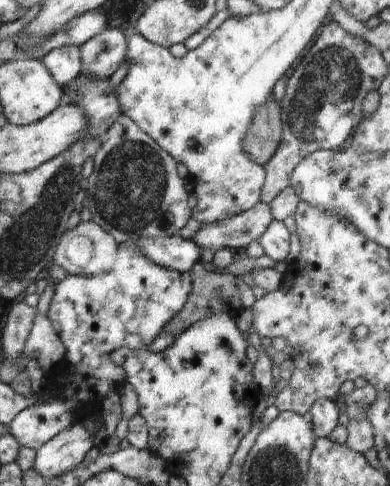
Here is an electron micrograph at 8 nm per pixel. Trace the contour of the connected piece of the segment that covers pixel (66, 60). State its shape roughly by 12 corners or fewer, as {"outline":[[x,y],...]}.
{"outline":[[68,45],[41,58],[65,87],[80,76],[80,49]]}

